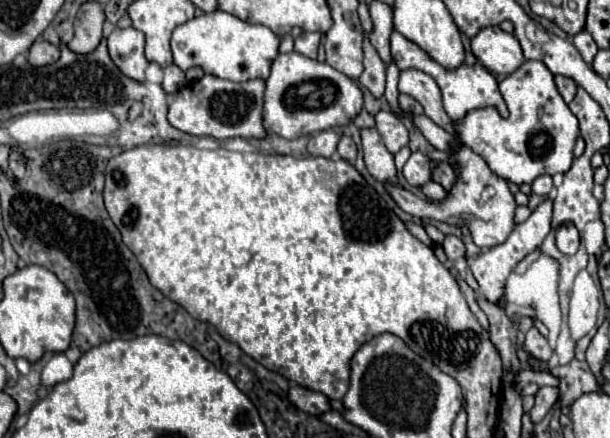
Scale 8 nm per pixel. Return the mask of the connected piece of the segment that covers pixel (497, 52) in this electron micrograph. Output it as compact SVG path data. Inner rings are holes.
M499 27L481 29L471 39L471 49L477 61L493 75L511 75L525 61L517 39Z

